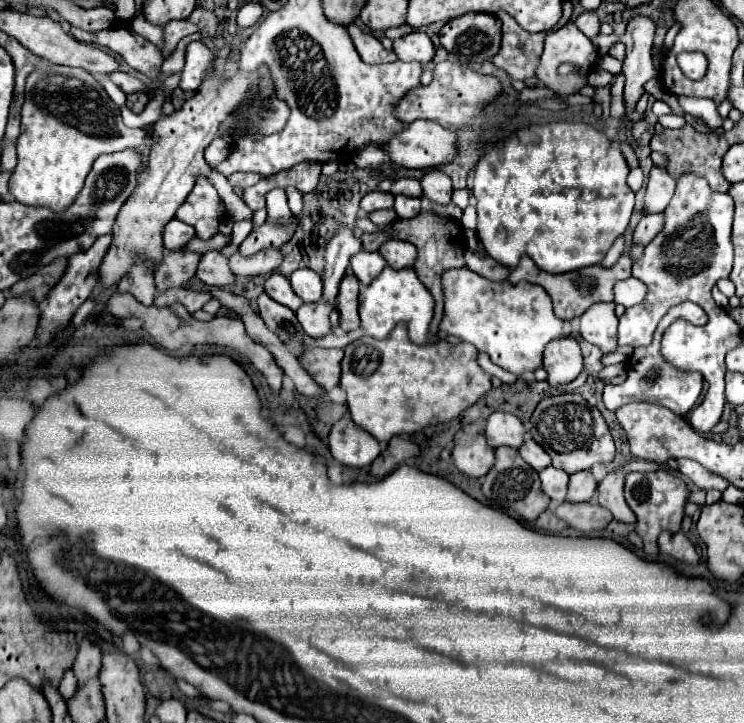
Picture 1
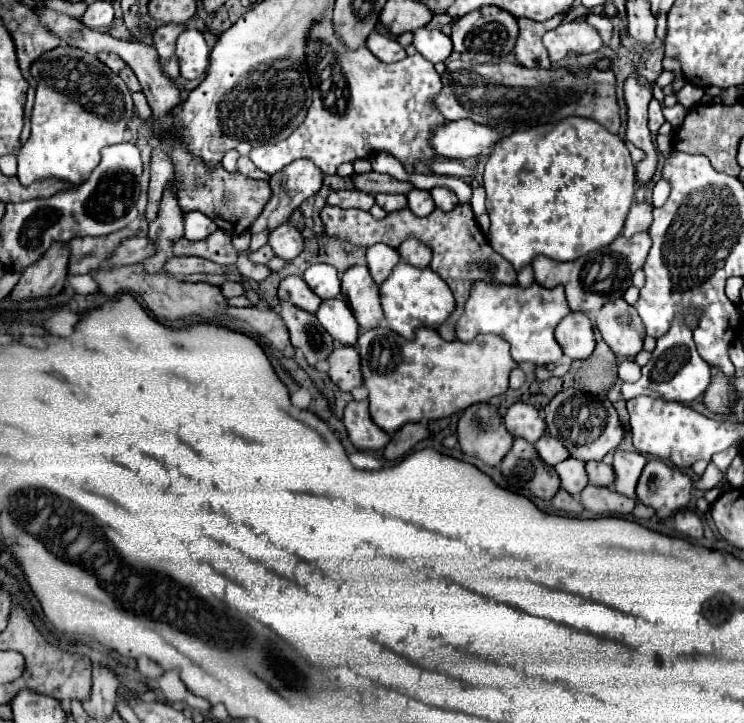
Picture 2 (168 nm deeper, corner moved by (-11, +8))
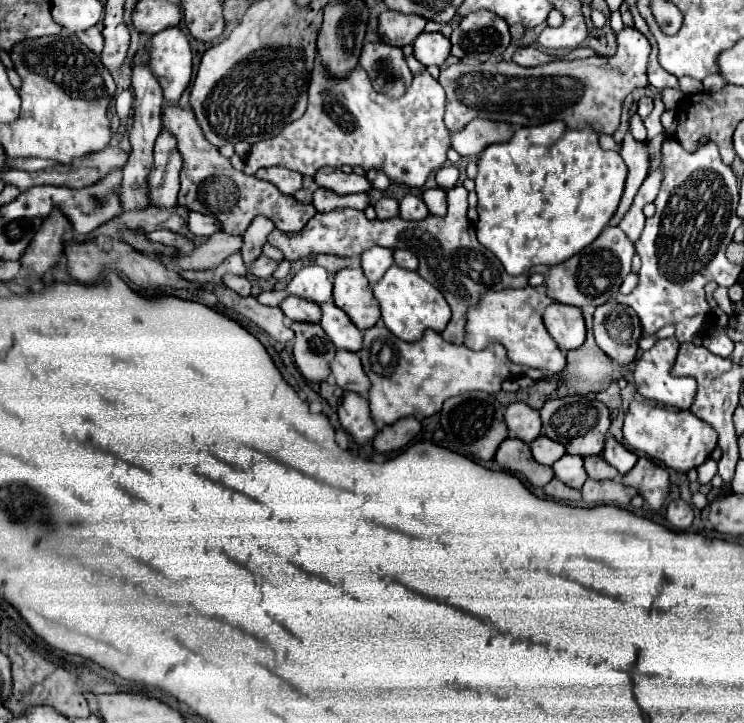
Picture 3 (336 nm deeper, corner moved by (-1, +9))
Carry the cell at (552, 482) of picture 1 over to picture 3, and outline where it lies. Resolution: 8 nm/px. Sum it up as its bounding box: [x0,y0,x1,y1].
[551,454,587,488]

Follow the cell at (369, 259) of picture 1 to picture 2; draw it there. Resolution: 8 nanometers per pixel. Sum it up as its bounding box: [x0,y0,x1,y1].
[367,243,399,285]

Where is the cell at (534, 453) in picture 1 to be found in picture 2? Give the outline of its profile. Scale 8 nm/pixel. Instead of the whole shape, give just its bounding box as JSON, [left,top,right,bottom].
[535,435,569,465]

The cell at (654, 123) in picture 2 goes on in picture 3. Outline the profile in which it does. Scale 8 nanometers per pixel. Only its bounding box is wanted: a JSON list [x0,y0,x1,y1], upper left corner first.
[645,96,665,138]

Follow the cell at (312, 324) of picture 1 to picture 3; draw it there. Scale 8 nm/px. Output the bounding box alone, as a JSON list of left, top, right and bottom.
[319,302,363,352]

